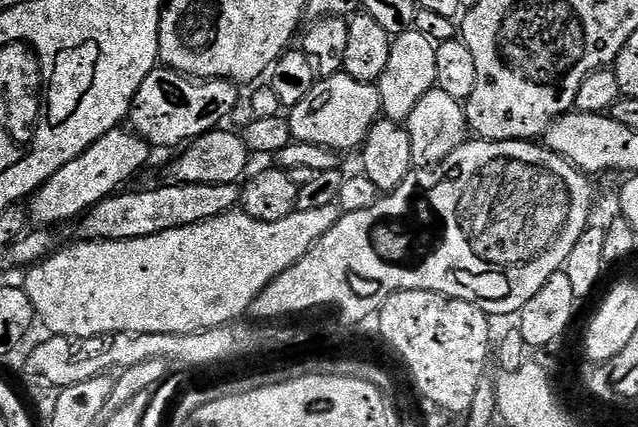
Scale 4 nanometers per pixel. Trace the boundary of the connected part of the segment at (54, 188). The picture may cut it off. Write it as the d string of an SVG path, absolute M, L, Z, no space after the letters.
M125 126L112 128L87 151L79 154L79 158L67 162L63 170L55 170L49 181L28 197L30 221L37 226L53 226L49 224L65 224L68 220L84 217L99 201L122 191L136 172L143 171L149 152L151 145L136 132Z

